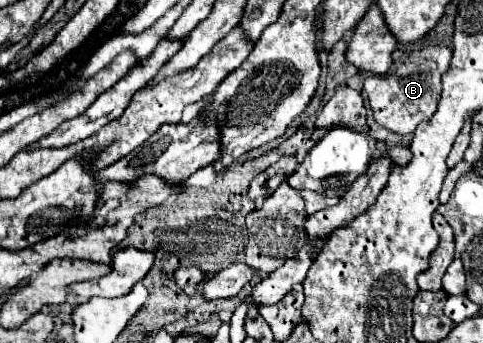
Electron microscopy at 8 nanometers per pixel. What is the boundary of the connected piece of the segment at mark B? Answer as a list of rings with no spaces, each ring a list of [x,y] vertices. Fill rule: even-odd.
[[[428,46],[418,52],[412,52],[406,62],[388,76],[368,76],[364,80],[364,90],[370,100],[370,108],[374,112],[374,120],[396,132],[396,134],[412,134],[416,126],[428,120],[436,112],[436,104],[440,98],[440,76],[448,70],[452,60],[452,50],[446,46]]]

